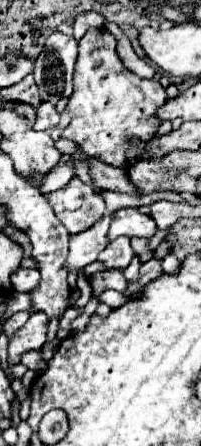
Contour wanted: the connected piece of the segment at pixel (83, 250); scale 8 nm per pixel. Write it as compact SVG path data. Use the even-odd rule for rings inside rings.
M103 216L91 230L85 230L83 234L71 236L69 240L69 254L65 268L79 272L87 264L95 262L99 252L107 246L107 226L109 226L109 216Z

